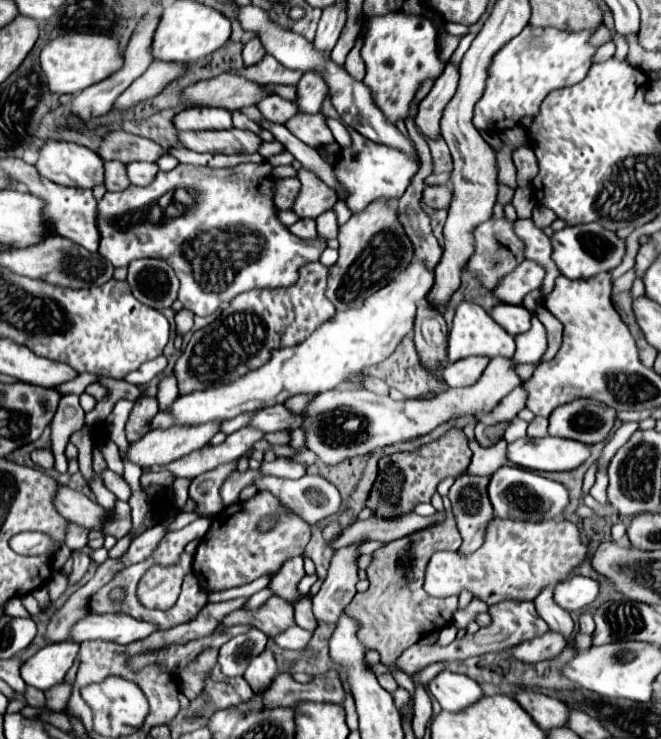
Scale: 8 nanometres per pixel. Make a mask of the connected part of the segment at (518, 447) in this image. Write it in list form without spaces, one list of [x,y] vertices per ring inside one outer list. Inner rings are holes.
[[[518,438],[508,444],[506,456],[512,464],[528,468],[528,470],[550,470],[550,472],[564,472],[580,466],[588,456],[590,450],[586,444],[566,438]]]

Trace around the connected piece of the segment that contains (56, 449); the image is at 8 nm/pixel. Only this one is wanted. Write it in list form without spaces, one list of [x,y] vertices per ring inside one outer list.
[[[66,394],[60,398],[60,406],[50,424],[52,428],[52,452],[56,458],[56,472],[64,474],[68,470],[68,460],[64,456],[64,448],[68,444],[70,434],[78,432],[84,426],[84,410],[78,402],[76,394]]]

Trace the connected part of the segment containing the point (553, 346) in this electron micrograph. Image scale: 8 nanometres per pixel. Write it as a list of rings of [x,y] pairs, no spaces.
[[[540,304],[538,310],[536,310],[536,316],[538,320],[544,324],[546,328],[546,338],[548,338],[548,348],[544,352],[544,356],[538,360],[538,362],[548,362],[556,356],[558,348],[560,348],[560,342],[562,342],[562,324]]]

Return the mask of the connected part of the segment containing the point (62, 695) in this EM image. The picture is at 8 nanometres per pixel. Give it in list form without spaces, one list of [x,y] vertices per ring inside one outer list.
[[[62,682],[62,684],[56,684],[52,686],[50,690],[46,690],[46,708],[50,712],[62,712],[70,700],[70,692],[72,692],[72,686]]]

